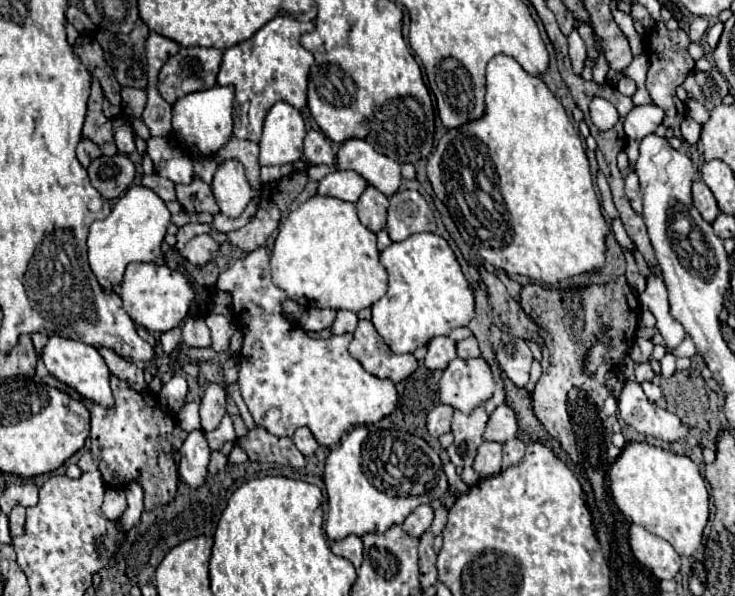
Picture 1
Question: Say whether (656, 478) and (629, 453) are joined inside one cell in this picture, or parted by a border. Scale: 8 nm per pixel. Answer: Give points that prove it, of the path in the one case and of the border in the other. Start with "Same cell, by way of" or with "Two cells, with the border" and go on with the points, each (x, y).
Same cell, by way of (638, 469)

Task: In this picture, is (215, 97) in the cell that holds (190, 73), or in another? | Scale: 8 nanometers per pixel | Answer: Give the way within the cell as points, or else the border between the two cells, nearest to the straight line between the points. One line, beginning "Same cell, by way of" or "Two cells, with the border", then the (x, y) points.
Two cells, with the border (172, 105), (183, 99), (187, 94), (208, 90), (218, 85)

